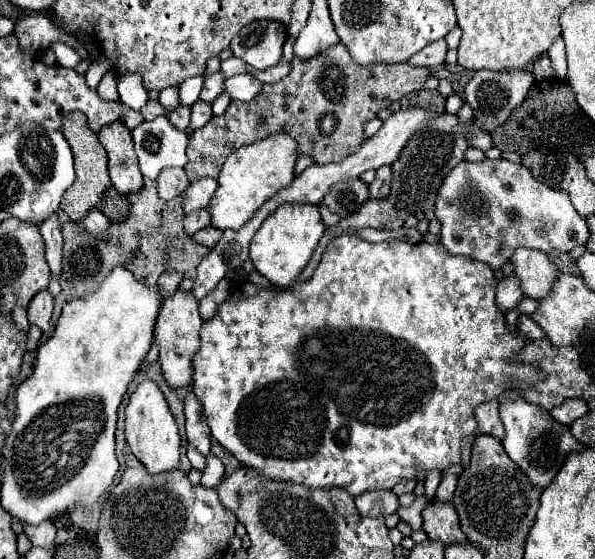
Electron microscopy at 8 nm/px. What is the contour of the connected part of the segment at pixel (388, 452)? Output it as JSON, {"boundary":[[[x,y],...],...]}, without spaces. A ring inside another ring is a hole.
{"boundary":[[[342,234],[334,238],[322,254],[312,278],[298,282],[292,290],[260,288],[252,282],[244,282],[234,290],[220,306],[214,318],[206,320],[200,330],[200,348],[192,358],[194,368],[194,394],[204,408],[204,416],[210,426],[210,434],[236,456],[236,460],[254,468],[258,476],[304,484],[316,488],[346,488],[350,496],[358,496],[368,490],[392,490],[404,478],[416,478],[430,470],[442,472],[450,464],[460,464],[462,444],[468,438],[478,436],[478,422],[474,408],[482,402],[498,398],[512,386],[514,380],[534,384],[546,374],[526,362],[518,362],[516,356],[530,342],[522,332],[510,330],[504,312],[496,306],[496,278],[488,264],[472,260],[470,256],[452,256],[442,244],[428,242],[378,242],[370,244],[356,234]]]}

